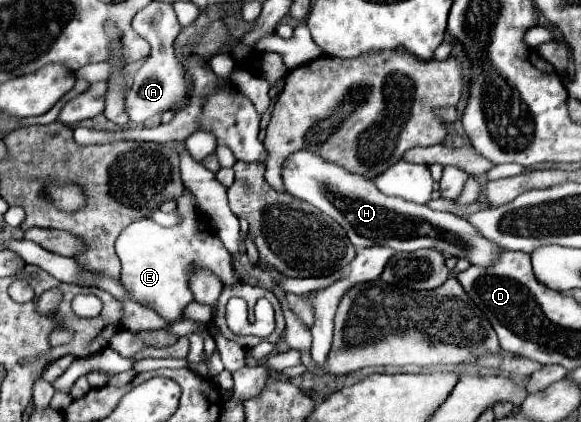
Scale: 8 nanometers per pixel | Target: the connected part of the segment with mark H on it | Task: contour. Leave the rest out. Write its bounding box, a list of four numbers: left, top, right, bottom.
[281,151,501,267]

